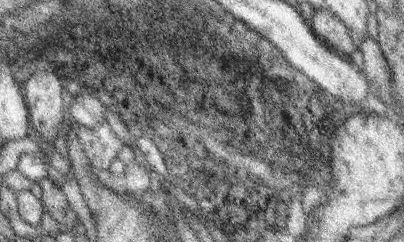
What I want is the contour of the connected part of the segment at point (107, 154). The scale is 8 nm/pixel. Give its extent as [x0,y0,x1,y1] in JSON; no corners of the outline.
[76,120,122,171]

